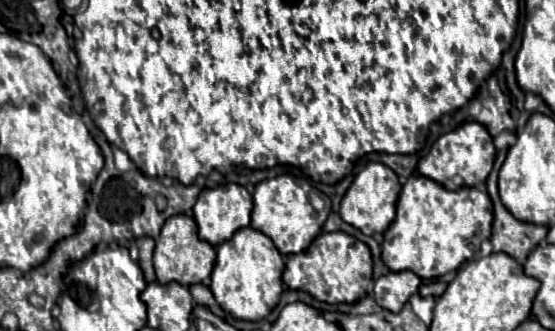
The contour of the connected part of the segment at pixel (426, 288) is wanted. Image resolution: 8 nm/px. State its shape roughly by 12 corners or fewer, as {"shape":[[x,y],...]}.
{"shape":[[431,281],[420,287],[422,296],[438,298],[444,293],[447,284]]}

